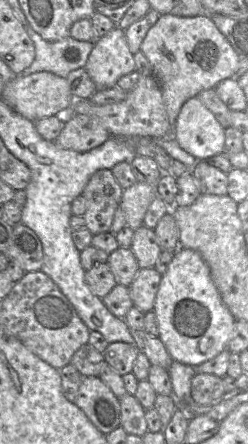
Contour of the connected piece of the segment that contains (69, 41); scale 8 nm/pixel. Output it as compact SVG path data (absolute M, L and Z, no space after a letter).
M22 20L19 21L26 29L35 46L34 61L23 74L47 71L66 78L71 71L85 68L94 43L79 41L70 36L57 41L48 41L43 39Z

